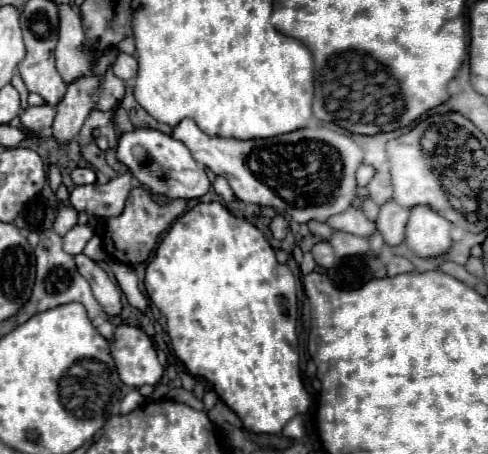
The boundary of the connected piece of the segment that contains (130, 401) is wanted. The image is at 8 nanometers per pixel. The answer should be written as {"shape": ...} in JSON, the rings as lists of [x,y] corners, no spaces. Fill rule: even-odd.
{"shape":[[[133,389],[120,403],[119,413],[128,414],[142,405],[146,399],[140,394],[138,389]]]}

